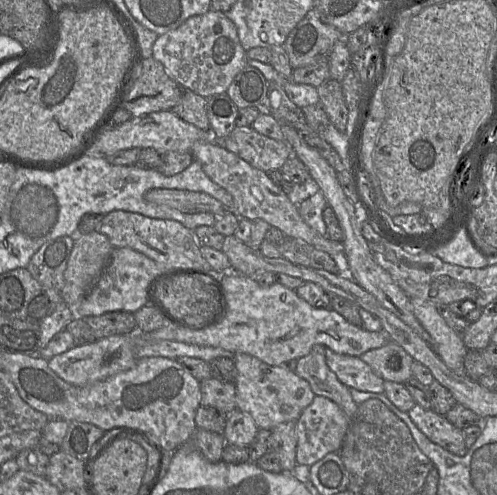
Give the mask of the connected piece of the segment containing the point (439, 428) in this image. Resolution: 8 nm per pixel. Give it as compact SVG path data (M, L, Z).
M417 403L407 413L430 441L459 457L467 454L463 430L449 422L446 416L425 409Z

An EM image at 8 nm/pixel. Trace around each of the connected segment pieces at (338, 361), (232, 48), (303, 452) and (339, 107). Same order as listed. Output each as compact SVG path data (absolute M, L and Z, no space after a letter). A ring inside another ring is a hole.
M325 347L328 367L341 383L359 391L384 393L384 380L376 375L360 357L338 354Z
M208 12L188 18L177 29L159 35L152 47L152 57L159 61L169 76L182 88L202 97L224 94L236 75L248 65L246 51L242 47L235 24L224 12Z
M315 396L296 421L296 463L307 469L331 452L339 452L350 427L349 419L341 408L324 396Z
M332 78L317 87L317 93L322 108L328 119L339 131L346 131L348 109L344 100L341 83Z

